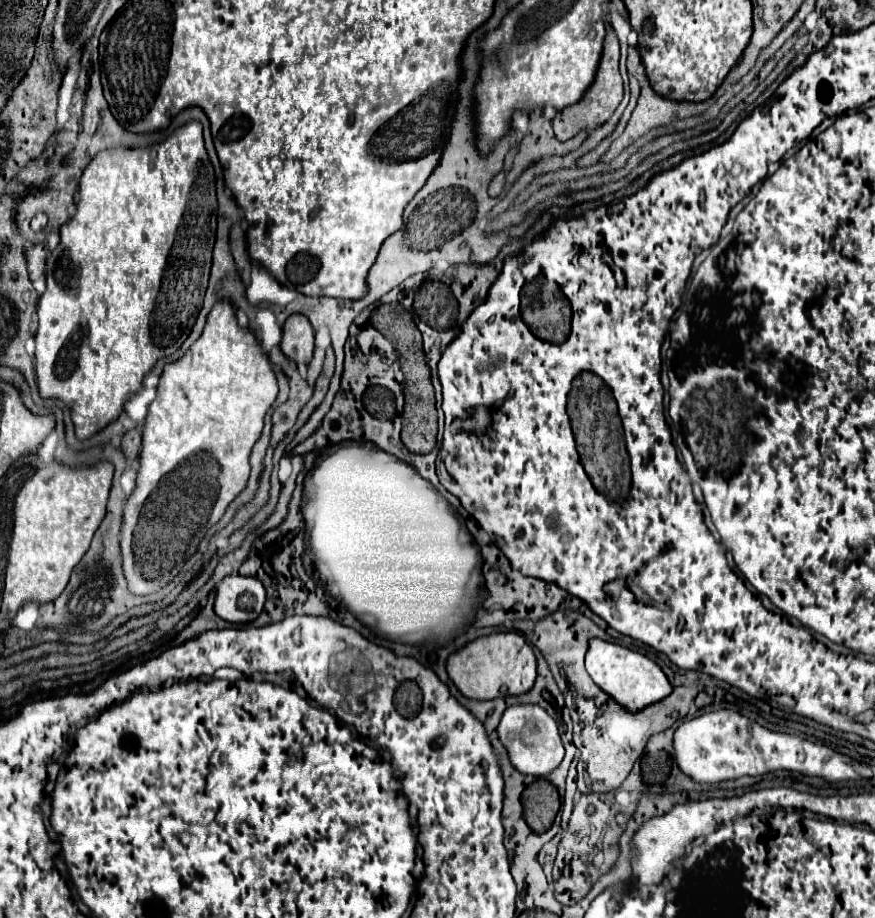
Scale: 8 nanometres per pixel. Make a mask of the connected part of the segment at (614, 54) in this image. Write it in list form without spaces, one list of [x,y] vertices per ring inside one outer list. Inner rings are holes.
[[[607,24],[607,34],[605,34],[605,40],[603,40],[603,54],[601,54],[601,62],[599,62],[595,80],[579,102],[575,102],[573,106],[565,106],[565,110],[557,110],[557,114],[553,118],[555,136],[559,140],[569,140],[579,130],[591,132],[595,126],[599,126],[599,124],[603,124],[605,120],[611,118],[611,114],[615,112],[621,98],[623,98],[623,80],[621,80],[621,74],[619,74],[619,40],[617,40],[617,34],[615,34],[613,26]]]

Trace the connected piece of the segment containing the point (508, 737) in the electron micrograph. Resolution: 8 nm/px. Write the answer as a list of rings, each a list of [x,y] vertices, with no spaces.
[[[533,704],[509,706],[509,710],[505,710],[505,714],[501,716],[497,734],[499,734],[499,740],[505,744],[513,766],[521,774],[531,774],[531,776],[543,778],[551,770],[555,770],[563,760],[565,750],[563,750],[563,744],[559,738],[557,722],[545,710],[541,710],[541,706],[533,706]]]

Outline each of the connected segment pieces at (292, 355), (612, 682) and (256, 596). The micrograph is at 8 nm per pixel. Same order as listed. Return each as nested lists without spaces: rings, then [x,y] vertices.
[[[291,314],[283,324],[281,350],[293,362],[309,362],[313,356],[315,330],[303,314]]]
[[[593,638],[589,642],[587,654],[585,654],[585,668],[587,668],[589,676],[593,678],[593,682],[603,692],[607,692],[611,698],[615,698],[621,706],[625,706],[627,710],[641,710],[649,704],[655,704],[655,702],[663,700],[665,696],[669,696],[673,690],[667,676],[653,660],[649,660],[647,656],[643,656],[639,652],[623,648],[619,644],[605,642],[601,638]]]
[[[231,574],[215,588],[215,612],[227,622],[251,622],[265,604],[265,588],[257,578]]]

